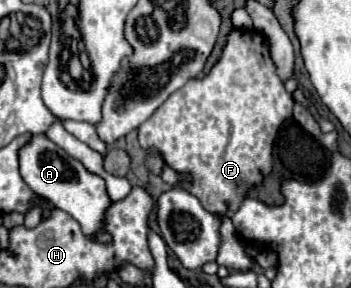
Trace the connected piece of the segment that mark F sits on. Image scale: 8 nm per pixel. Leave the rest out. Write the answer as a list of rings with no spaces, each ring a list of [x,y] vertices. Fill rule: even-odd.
[[[233,29],[219,63],[201,79],[187,81],[179,91],[139,125],[139,143],[143,149],[155,147],[165,153],[165,161],[179,173],[187,173],[197,185],[185,185],[189,193],[201,199],[203,207],[211,213],[225,213],[227,203],[237,211],[249,187],[263,181],[273,163],[273,141],[281,123],[293,113],[293,97],[285,91],[283,81],[275,73],[265,37],[257,31]]]

